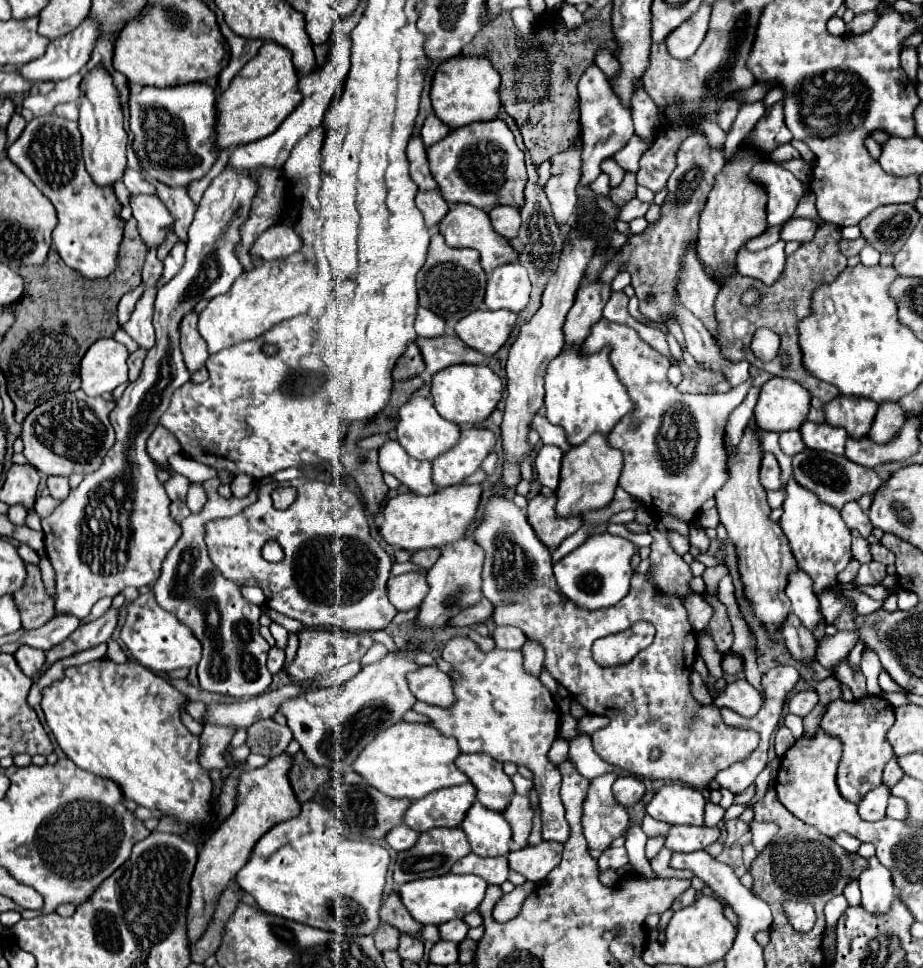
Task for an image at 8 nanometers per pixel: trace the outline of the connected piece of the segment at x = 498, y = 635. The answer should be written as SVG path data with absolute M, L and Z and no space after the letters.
M496 627L492 639L498 649L522 649L522 645L526 643L524 633L514 627Z

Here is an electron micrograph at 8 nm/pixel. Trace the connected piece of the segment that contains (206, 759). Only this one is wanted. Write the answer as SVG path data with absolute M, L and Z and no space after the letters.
M204 725L204 731L200 735L200 763L206 771L210 769L224 769L226 761L220 757L220 753L228 747L230 739L234 737L238 729L228 729L224 725Z

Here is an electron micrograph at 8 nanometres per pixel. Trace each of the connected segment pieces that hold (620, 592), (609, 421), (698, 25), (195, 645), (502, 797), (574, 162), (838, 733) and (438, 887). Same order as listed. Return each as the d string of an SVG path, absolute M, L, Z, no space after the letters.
M602 533L586 539L578 549L568 553L564 559L560 559L554 565L554 575L560 593L566 599L570 599L574 605L588 611L612 607L630 589L630 579L634 573L630 567L630 557L634 555L634 551L636 547L630 541L622 537L614 537L610 533Z
M576 345L576 349L562 349L562 353L548 363L544 387L546 417L552 425L560 425L566 431L570 445L584 443L596 431L608 435L614 425L632 411L632 401L624 389L624 383L612 369L608 349L594 355L582 355L580 345Z
M702 3L694 17L690 17L686 23L682 23L678 29L674 29L668 35L666 47L668 47L668 53L672 57L688 59L688 57L692 57L696 53L696 49L702 45L702 41L704 41L704 37L708 33L710 13L712 13L712 7Z
M144 593L128 607L128 617L120 637L130 657L156 673L166 673L172 669L196 665L202 657L200 641L192 637L192 631L186 625L180 625L180 621L176 621L174 613L160 609L160 605L156 605L154 599L156 597L152 597L152 593Z
M486 753L460 755L456 765L462 773L468 775L470 783L476 787L476 799L492 809L504 811L514 795L514 785L510 777L502 771L502 763L492 759Z
M582 135L580 147L572 147L564 153L554 155L552 159L552 177L548 179L544 191L552 205L552 213L556 225L562 227L564 223L572 223L576 215L576 189L580 183L580 169L582 169Z
M864 697L850 703L832 701L828 705L828 711L822 717L822 729L828 735L838 737L842 743L842 759L838 763L836 783L840 795L846 801L860 803L870 789L882 783L884 765L892 757L892 747L886 741L886 733L892 727L892 721L894 721L894 709L882 697Z
M446 873L440 877L430 879L416 879L412 883L404 883L398 889L398 895L408 909L408 913L422 925L442 925L452 919L462 919L464 915L478 909L480 901L484 899L488 883L476 875L454 875Z

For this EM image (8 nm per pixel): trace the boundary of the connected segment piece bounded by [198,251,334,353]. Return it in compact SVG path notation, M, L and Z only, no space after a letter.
M298 251L284 259L264 261L250 273L242 273L228 293L218 295L208 303L208 307L200 313L198 333L208 343L208 351L218 353L220 349L262 335L274 323L306 313L306 307L320 293L330 293L332 287L334 277L326 259L318 259L318 263L306 263L304 253Z

